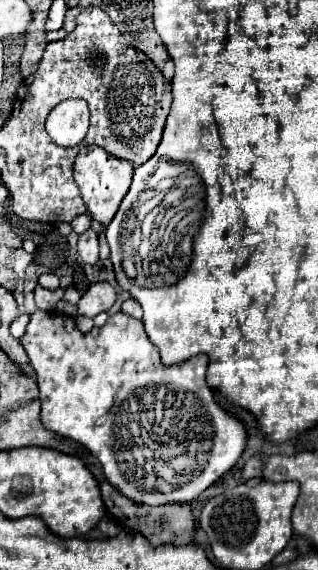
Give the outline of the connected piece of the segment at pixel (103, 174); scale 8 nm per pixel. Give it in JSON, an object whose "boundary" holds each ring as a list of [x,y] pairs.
{"boundary":[[[86,146],[78,152],[76,162],[74,162],[74,180],[82,192],[88,214],[94,220],[98,220],[104,226],[110,224],[110,220],[114,218],[114,214],[118,210],[118,204],[122,202],[122,196],[126,196],[126,192],[130,188],[132,172],[134,172],[132,164],[126,164],[124,160],[114,158],[100,146]]]}

